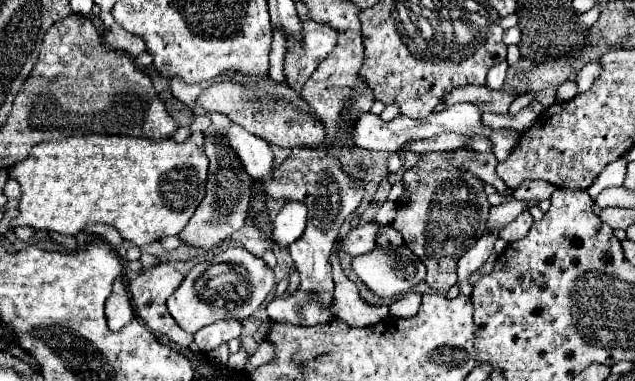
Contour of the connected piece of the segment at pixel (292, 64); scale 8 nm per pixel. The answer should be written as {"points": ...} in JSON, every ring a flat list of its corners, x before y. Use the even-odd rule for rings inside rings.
{"points":[[315,21,303,23,303,41,299,41,291,53,285,53,285,77,289,85,295,85,295,81,303,85,333,47,335,31]]}

